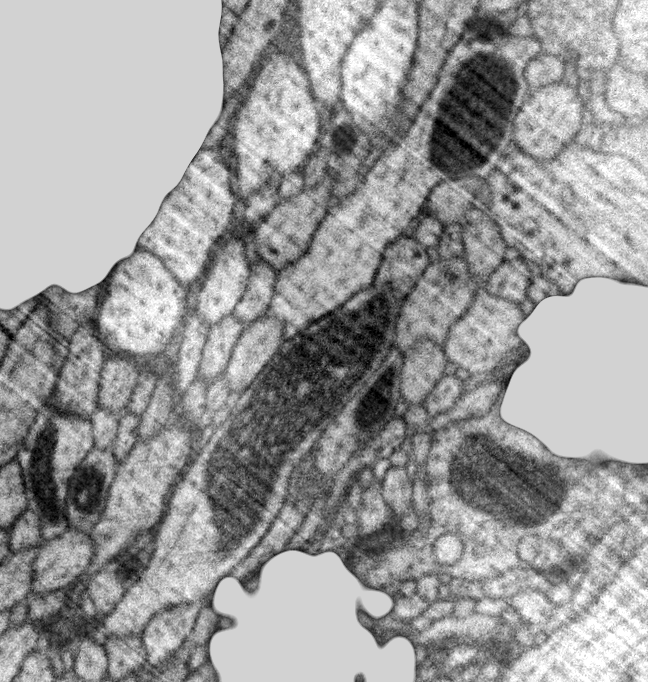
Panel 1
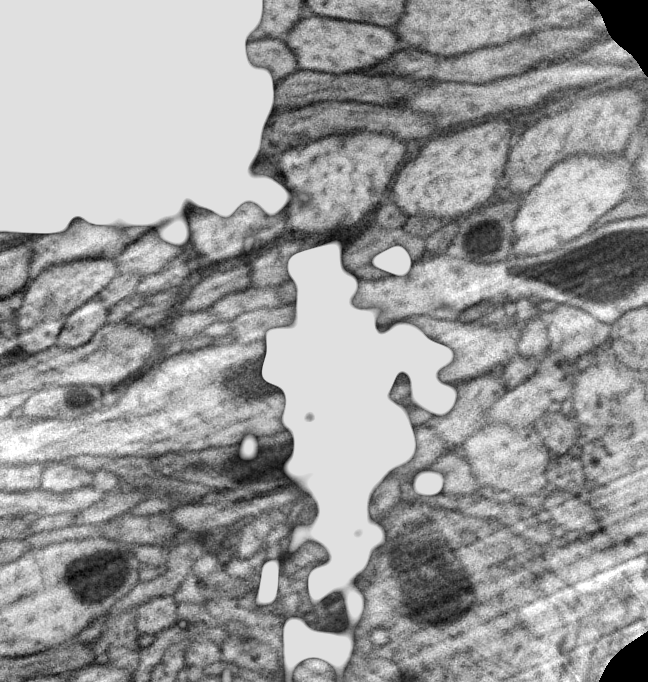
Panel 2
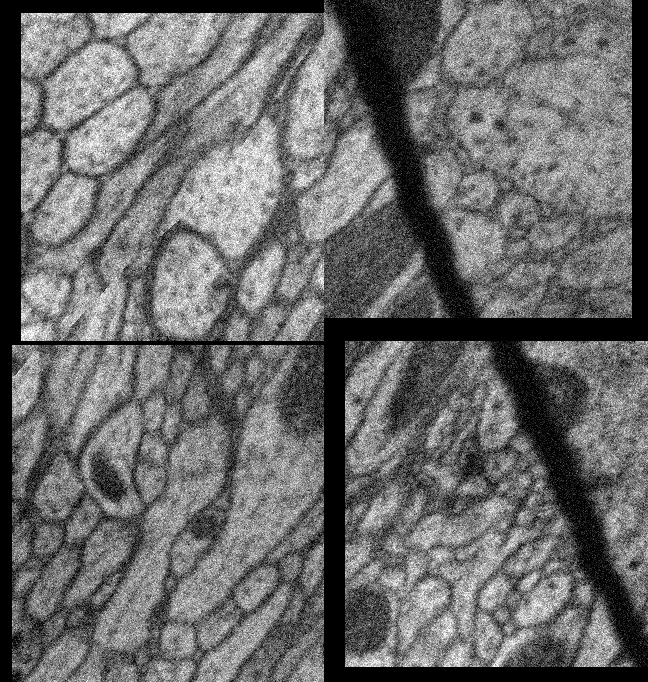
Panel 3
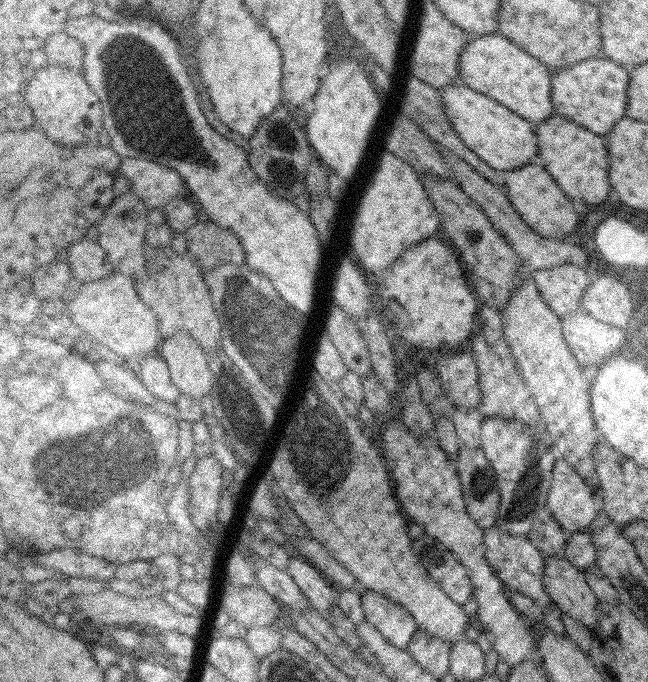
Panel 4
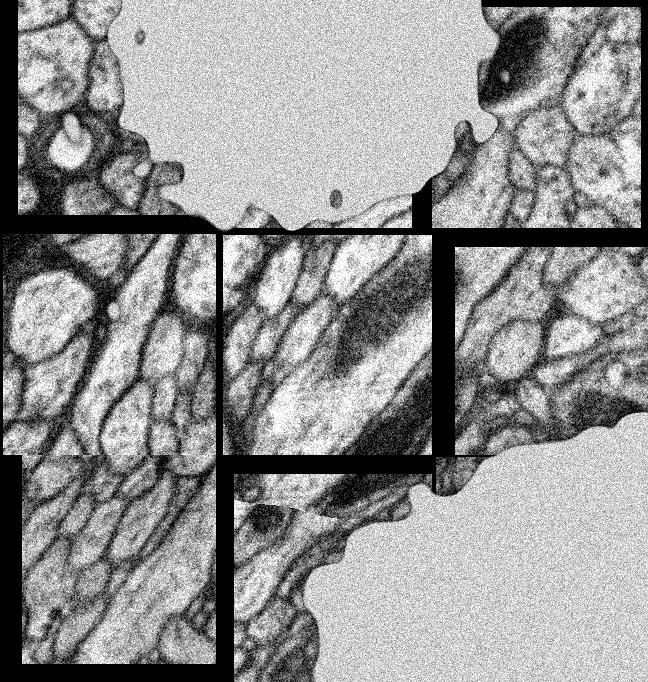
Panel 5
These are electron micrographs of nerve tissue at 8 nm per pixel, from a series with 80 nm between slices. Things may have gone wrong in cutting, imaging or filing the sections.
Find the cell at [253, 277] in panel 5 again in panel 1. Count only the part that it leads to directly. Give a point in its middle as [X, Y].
[143, 305]

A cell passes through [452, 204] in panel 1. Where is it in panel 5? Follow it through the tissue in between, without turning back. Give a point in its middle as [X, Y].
[545, 136]

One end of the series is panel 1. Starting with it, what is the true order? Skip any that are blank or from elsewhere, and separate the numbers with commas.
1, 4, 3, 2, 5

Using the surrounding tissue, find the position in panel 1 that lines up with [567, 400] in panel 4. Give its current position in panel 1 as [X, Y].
[12, 404]

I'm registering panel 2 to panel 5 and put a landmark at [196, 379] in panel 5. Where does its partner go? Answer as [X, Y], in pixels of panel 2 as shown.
[147, 300]

